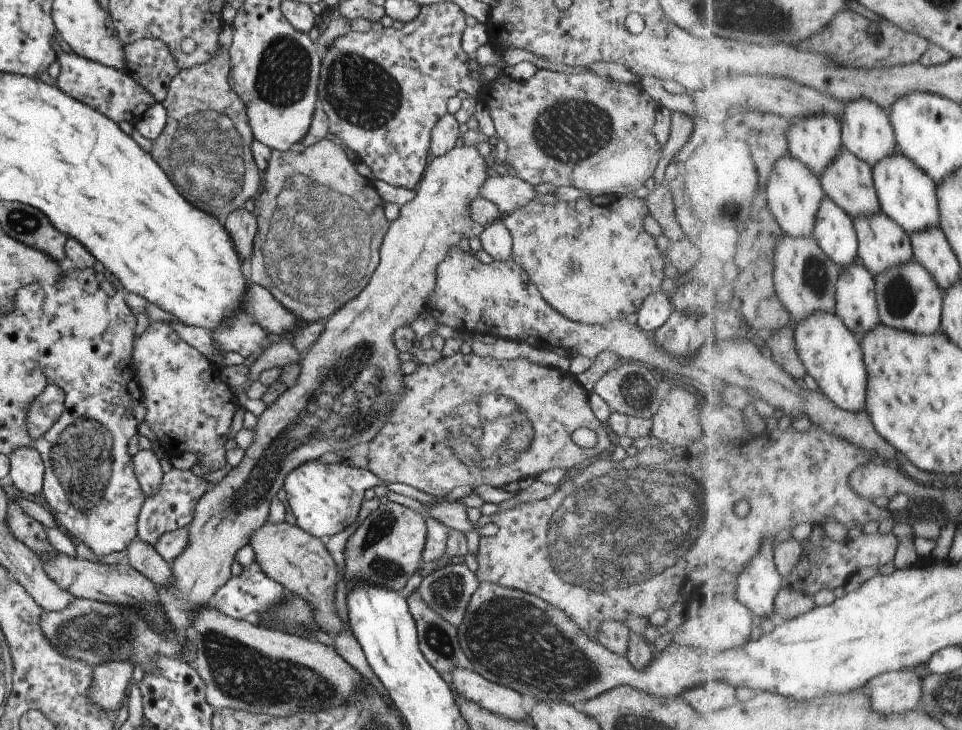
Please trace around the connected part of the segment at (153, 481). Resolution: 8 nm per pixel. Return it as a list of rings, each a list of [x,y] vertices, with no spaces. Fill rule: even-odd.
[[[138,450],[131,457],[131,462],[143,498],[153,496],[159,490],[163,476],[159,467],[159,459],[150,450]]]

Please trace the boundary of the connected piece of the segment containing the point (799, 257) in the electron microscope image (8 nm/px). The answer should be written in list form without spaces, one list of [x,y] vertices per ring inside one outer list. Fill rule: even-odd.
[[[789,234],[781,236],[775,252],[775,284],[785,308],[792,314],[793,323],[801,324],[811,312],[836,312],[837,282],[840,278],[840,267],[833,262],[817,239],[793,238]]]

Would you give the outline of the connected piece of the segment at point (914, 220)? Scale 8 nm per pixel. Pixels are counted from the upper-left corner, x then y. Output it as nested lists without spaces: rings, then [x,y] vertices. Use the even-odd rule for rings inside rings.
[[[895,150],[895,154],[879,160],[873,167],[875,188],[882,211],[897,221],[907,232],[923,232],[941,227],[940,199],[937,185],[923,168],[919,168],[909,156]]]

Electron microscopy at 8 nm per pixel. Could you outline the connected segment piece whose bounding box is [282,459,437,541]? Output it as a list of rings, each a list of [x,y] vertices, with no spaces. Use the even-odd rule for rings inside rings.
[[[309,460],[295,466],[283,480],[283,490],[287,508],[295,517],[296,525],[315,538],[326,541],[329,536],[341,532],[349,524],[358,519],[359,506],[364,501],[365,490],[380,484],[385,484],[388,490],[405,497],[419,501],[421,504],[430,504],[434,498],[416,490],[407,484],[395,482],[387,484],[374,476],[367,469],[352,468],[341,464],[322,464],[319,460]]]

